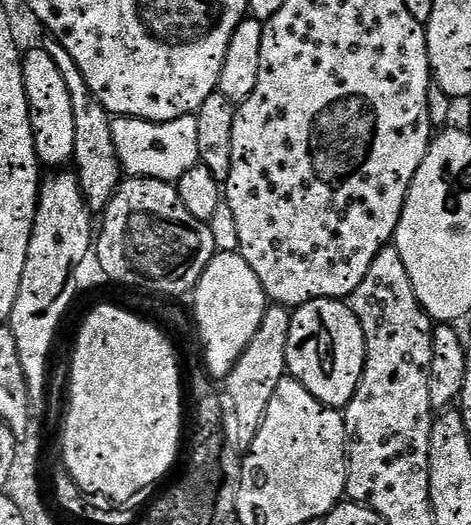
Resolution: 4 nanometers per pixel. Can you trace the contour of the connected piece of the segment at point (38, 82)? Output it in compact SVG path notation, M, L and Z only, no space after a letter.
M36 45L33 51L25 50L22 62L28 110L32 112L32 131L36 135L36 156L45 168L63 168L74 159L74 109L70 105L70 89L66 89L62 72L43 46Z

